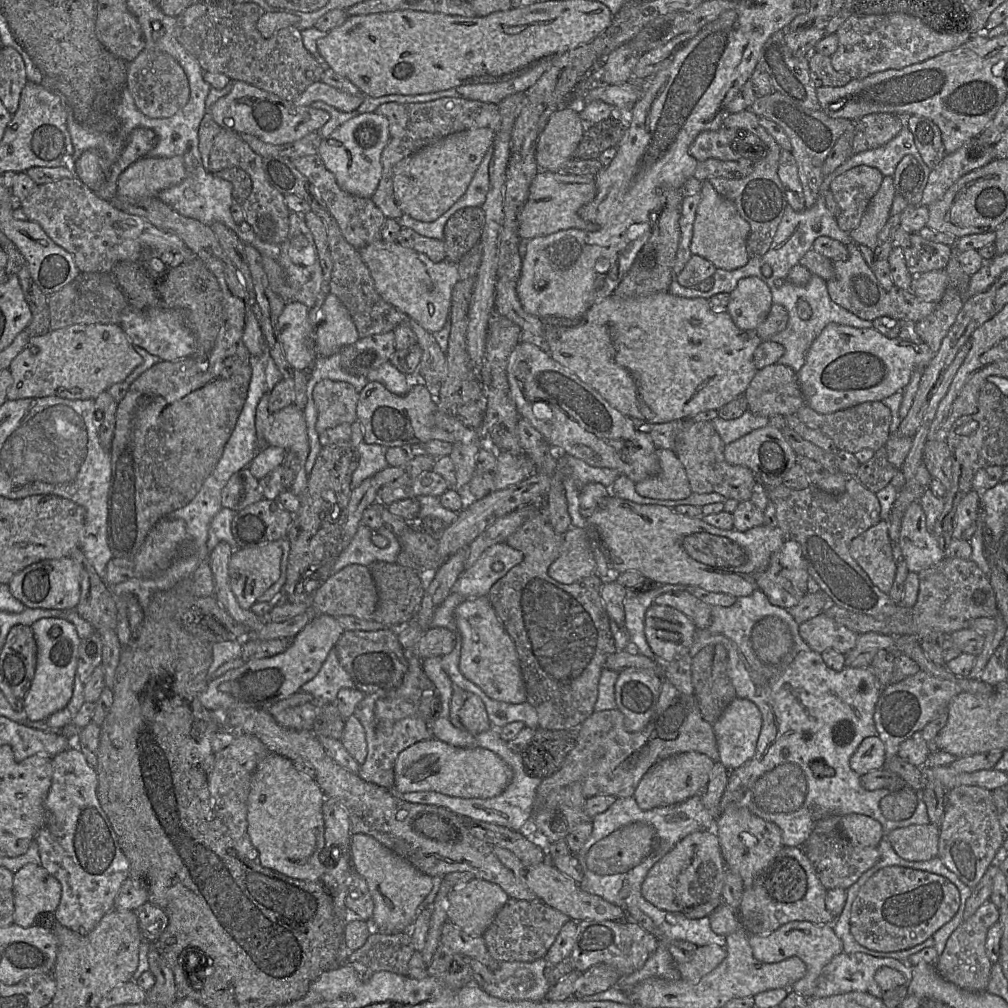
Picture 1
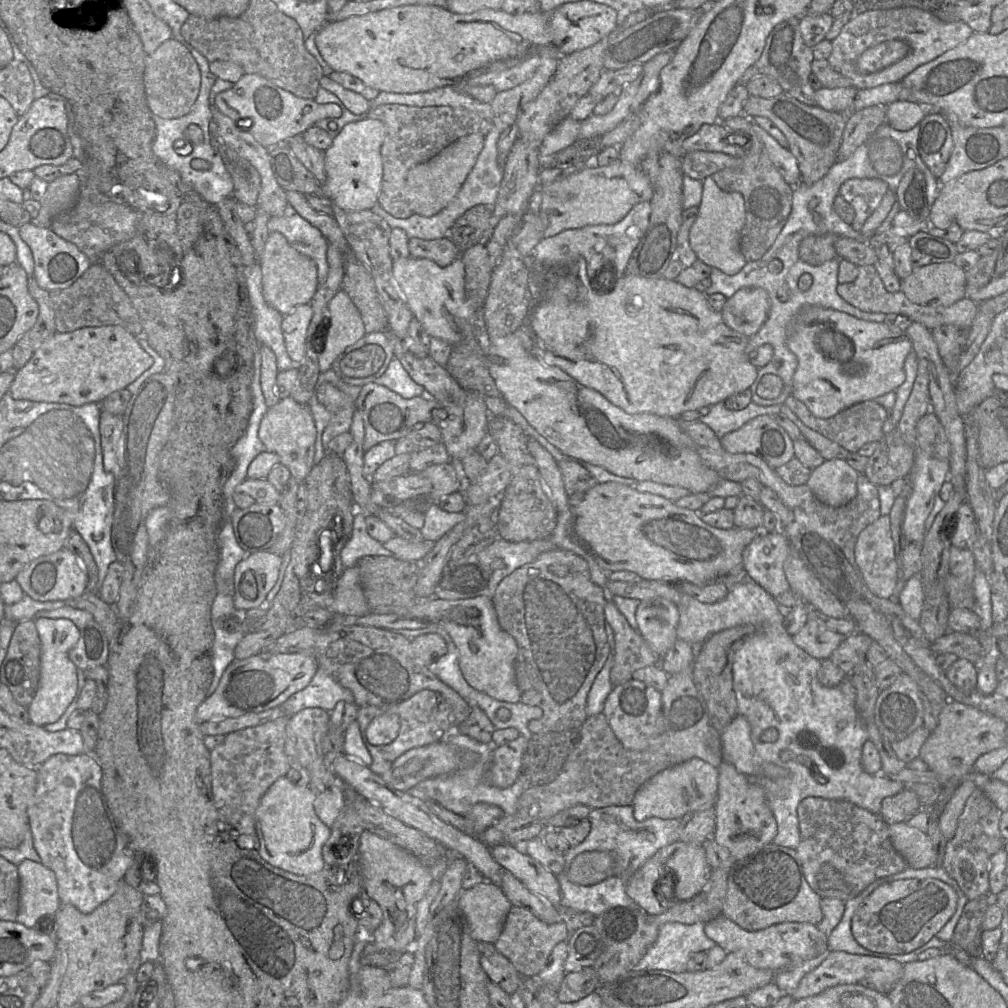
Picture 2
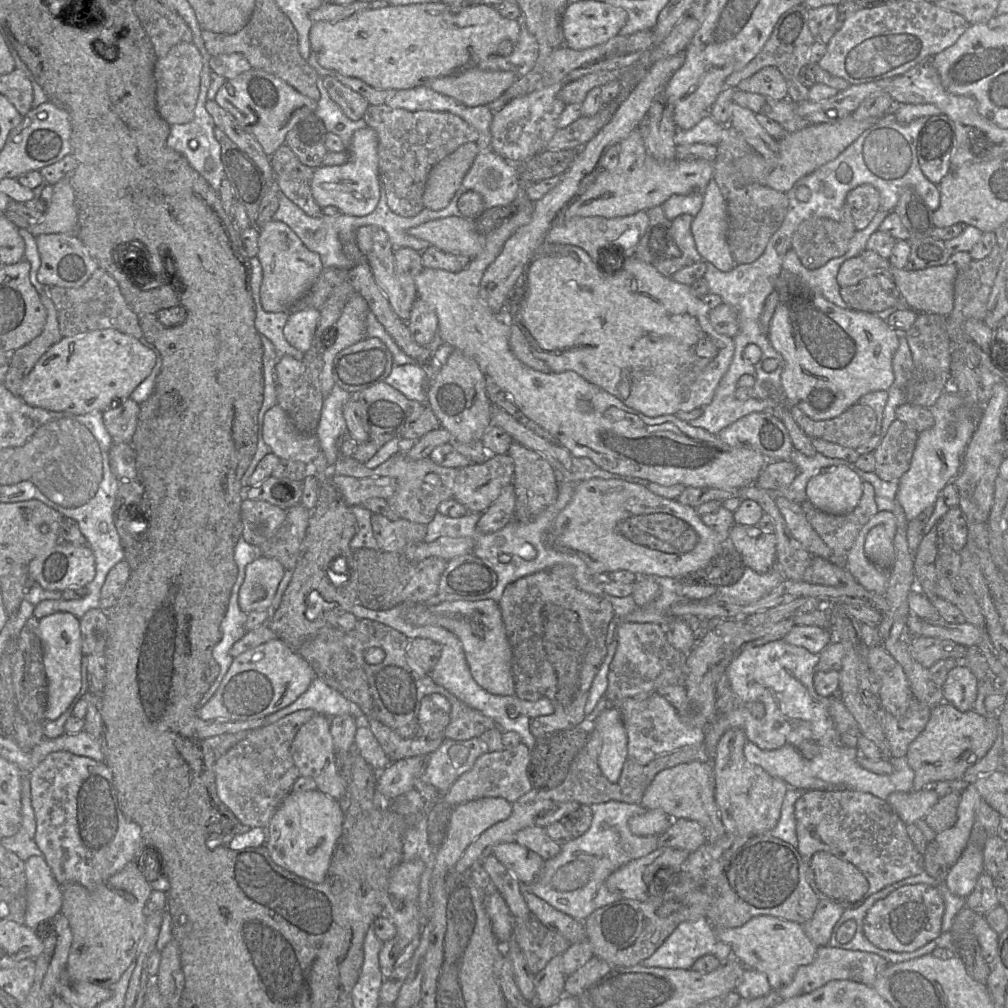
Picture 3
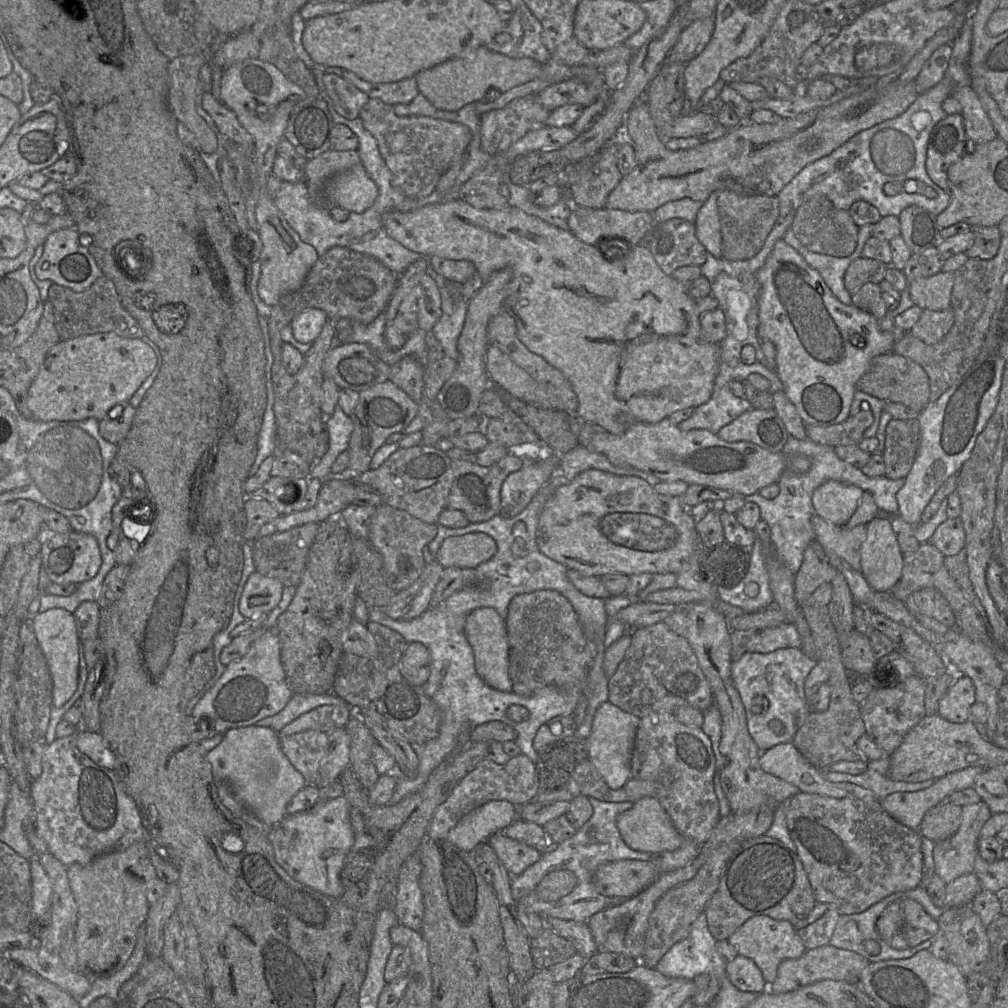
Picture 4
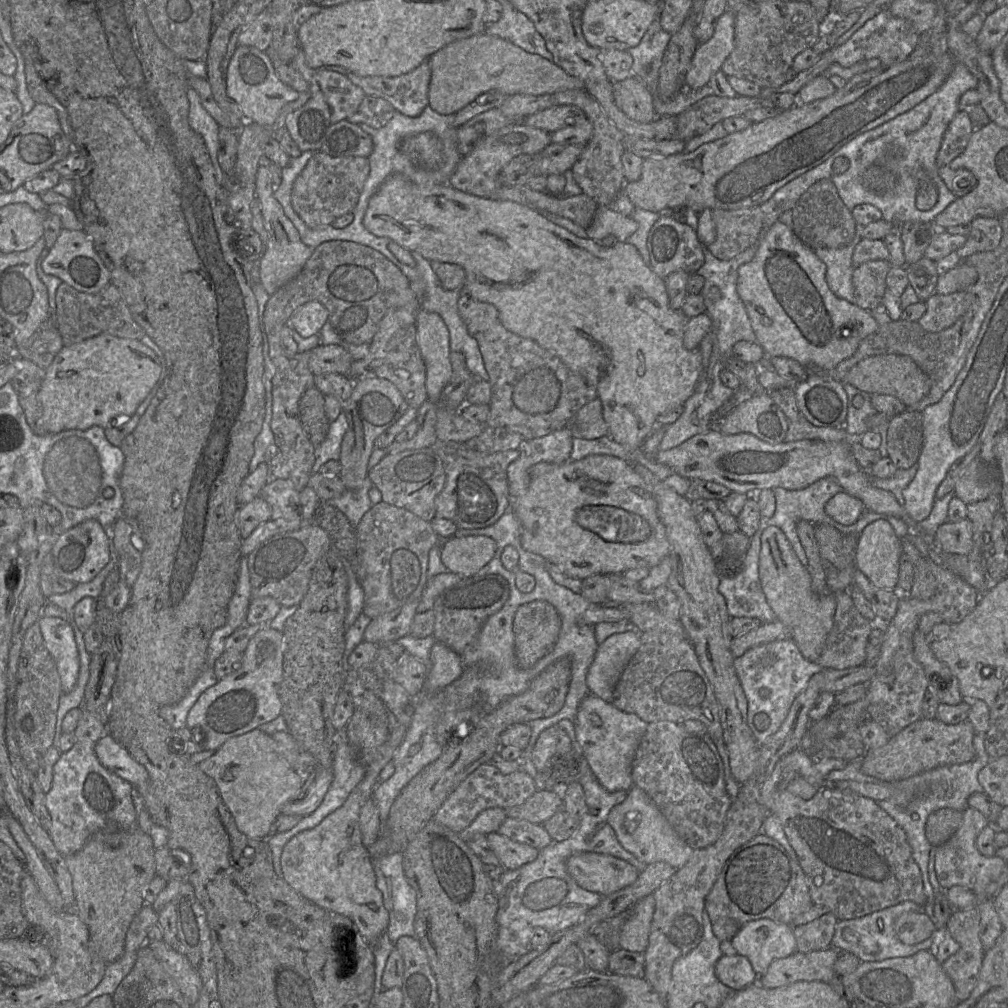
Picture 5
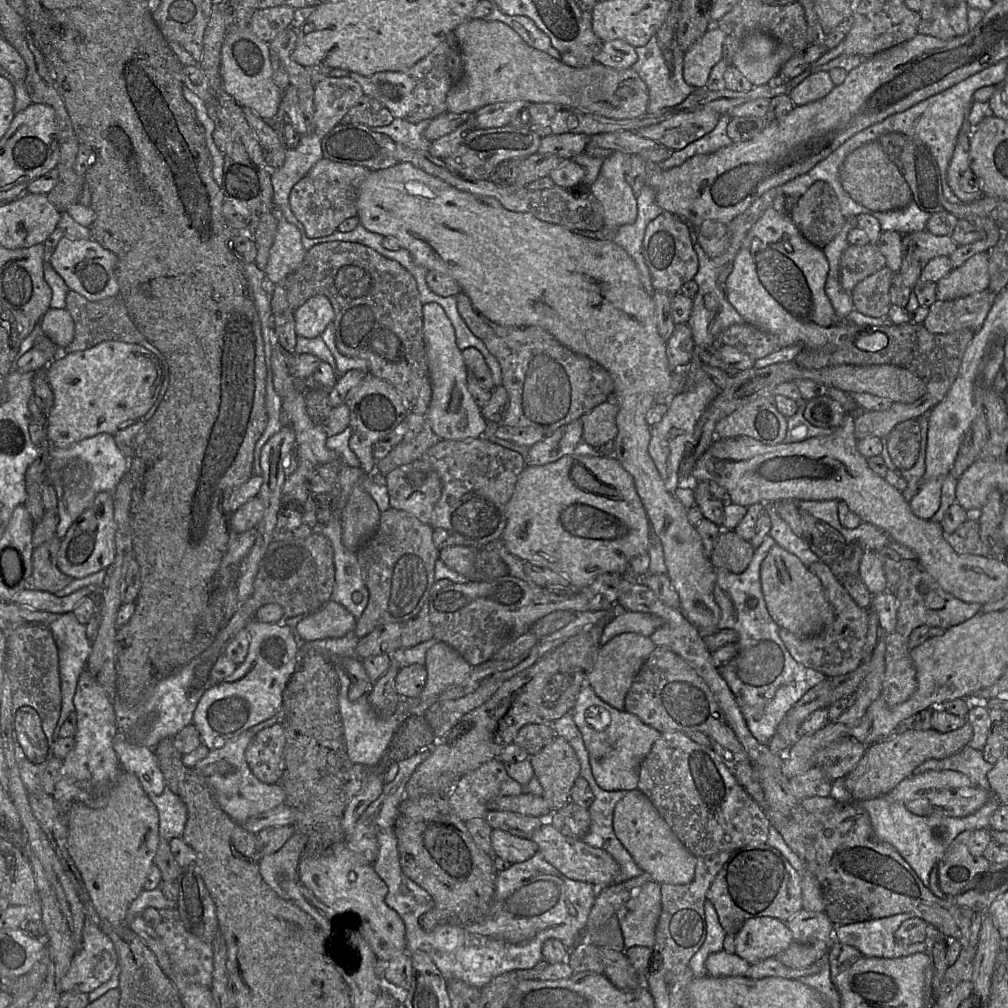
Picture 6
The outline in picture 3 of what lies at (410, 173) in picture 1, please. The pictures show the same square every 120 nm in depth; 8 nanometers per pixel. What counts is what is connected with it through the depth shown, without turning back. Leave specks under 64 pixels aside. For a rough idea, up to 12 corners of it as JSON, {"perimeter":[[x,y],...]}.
{"perimeter":[[468,142],[432,168],[424,208],[449,205],[477,154]]}

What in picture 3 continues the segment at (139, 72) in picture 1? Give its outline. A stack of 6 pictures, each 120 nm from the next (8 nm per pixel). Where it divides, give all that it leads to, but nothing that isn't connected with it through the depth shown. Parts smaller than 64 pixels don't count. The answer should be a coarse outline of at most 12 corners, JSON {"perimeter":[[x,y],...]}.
{"perimeter":[[193,43],[154,66],[156,106],[169,124],[194,118],[203,59]]}

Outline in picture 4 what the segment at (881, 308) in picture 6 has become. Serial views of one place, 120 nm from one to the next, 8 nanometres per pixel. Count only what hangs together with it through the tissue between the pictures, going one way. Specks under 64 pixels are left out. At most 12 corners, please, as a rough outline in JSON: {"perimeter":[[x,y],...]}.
{"perimeter":[[860,257],[847,268],[844,286],[852,295],[865,283],[879,284],[887,267]]}

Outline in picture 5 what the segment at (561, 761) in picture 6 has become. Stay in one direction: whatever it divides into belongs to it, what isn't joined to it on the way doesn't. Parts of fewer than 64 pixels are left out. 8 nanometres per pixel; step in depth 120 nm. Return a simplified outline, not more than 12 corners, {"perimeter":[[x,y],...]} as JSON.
{"perimeter":[[557,724],[539,735],[531,752],[541,772],[551,759],[572,753]]}

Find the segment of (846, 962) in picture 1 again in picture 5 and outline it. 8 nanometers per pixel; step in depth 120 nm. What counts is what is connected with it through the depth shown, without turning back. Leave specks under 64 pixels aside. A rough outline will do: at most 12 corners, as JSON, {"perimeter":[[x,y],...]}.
{"perimeter":[[833,946],[772,961],[758,977],[765,988],[831,981]]}

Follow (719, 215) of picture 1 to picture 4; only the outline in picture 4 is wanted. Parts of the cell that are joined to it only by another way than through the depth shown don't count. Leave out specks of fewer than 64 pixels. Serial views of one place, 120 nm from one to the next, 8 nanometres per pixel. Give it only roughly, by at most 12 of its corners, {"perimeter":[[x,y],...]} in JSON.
{"perimeter":[[719,191],[697,213],[696,237],[706,251],[721,258]]}

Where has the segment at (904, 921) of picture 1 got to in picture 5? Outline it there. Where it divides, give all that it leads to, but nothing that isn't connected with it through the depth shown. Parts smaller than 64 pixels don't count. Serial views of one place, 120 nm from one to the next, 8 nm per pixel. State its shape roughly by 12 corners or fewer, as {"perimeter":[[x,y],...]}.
{"perimeter":[[905,912],[894,928],[901,942],[918,944],[936,930],[924,912]]}

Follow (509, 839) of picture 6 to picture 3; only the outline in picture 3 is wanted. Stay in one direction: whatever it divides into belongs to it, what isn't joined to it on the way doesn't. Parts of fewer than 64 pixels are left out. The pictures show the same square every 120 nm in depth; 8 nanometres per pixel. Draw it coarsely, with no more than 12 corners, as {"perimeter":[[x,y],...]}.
{"perimeter":[[516,841],[492,855],[522,885],[540,874],[544,859]]}

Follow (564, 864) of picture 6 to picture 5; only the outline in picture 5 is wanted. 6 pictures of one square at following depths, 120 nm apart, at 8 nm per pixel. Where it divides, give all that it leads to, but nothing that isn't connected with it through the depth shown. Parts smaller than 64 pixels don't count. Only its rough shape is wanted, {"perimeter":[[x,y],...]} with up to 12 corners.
{"perimeter":[[594,852],[570,856],[580,887],[602,897],[640,874],[625,860]]}

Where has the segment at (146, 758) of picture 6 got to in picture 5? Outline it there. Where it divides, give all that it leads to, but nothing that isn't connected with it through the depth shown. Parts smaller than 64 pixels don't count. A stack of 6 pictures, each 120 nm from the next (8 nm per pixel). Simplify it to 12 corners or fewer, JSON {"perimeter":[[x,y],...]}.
{"perimeter":[[111,735],[95,745],[105,768],[135,789],[148,782],[146,768]]}

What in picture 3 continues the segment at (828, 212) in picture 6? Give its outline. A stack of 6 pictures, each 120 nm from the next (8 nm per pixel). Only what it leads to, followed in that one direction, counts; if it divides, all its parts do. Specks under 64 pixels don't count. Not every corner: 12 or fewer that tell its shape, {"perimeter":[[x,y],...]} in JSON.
{"perimeter":[[813,217],[792,248],[808,269],[844,255],[856,230]]}

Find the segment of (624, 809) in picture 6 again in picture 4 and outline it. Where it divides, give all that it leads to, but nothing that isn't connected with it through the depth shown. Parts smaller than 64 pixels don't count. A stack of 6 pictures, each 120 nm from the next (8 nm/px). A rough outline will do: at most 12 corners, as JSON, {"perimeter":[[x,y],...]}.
{"perimeter":[[653,796],[616,823],[627,846],[673,851],[685,839]]}

